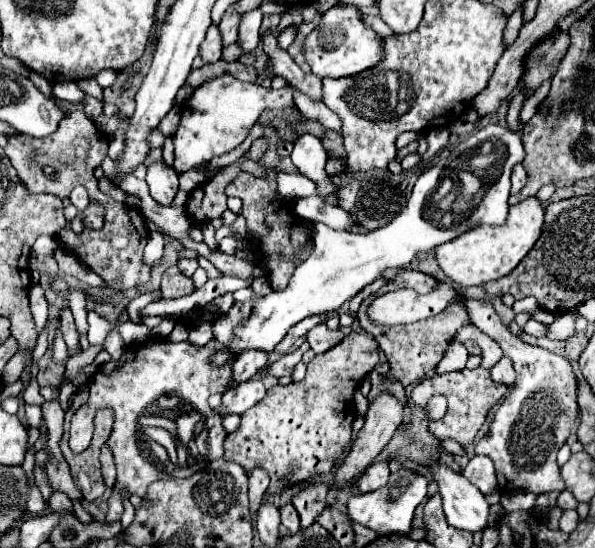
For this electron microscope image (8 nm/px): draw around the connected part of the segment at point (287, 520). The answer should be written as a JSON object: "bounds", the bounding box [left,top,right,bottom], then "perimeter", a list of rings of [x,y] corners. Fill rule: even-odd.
{"bounds":[279,504,299,532],"perimeter":[[[285,504],[279,510],[281,510],[281,524],[285,524],[289,528],[289,532],[299,530],[299,516],[295,514],[295,508],[291,504]]]}

